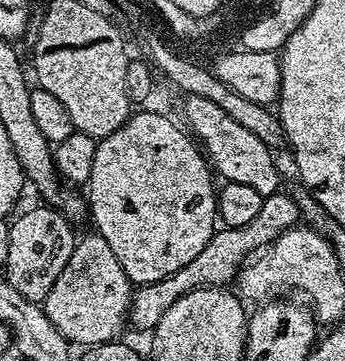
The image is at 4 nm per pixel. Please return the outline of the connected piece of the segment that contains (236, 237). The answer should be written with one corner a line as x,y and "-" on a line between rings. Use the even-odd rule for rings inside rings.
285,191
264,197
260,215
253,217
249,223
244,223
244,227
219,228
212,235
212,239
204,243
204,251
200,251
196,259
191,259
184,267
180,267
180,271
172,271
172,275
164,275
164,279
156,283
137,286
132,293
132,304
128,314
129,324
131,326
134,324
138,329
153,331
160,323
160,319
164,319
164,311
168,311
168,307
172,307
176,299
188,295
188,291
205,289
208,285
229,286
237,278
243,265
261,253
267,245
280,239
284,231
295,228
299,224
301,215
297,200
293,196
289,197

